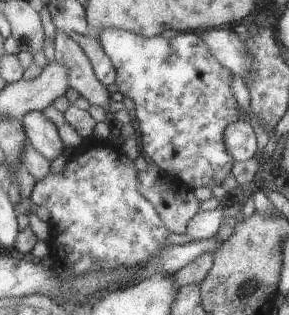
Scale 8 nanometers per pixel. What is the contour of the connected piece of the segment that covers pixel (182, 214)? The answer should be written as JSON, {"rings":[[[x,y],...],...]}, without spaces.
{"rings":[[[150,162],[147,170],[139,171],[136,174],[136,178],[137,192],[154,207],[167,232],[184,234],[186,232],[187,222],[198,212],[198,201],[193,196],[192,190],[178,179],[171,178],[161,170],[158,170]]]}

